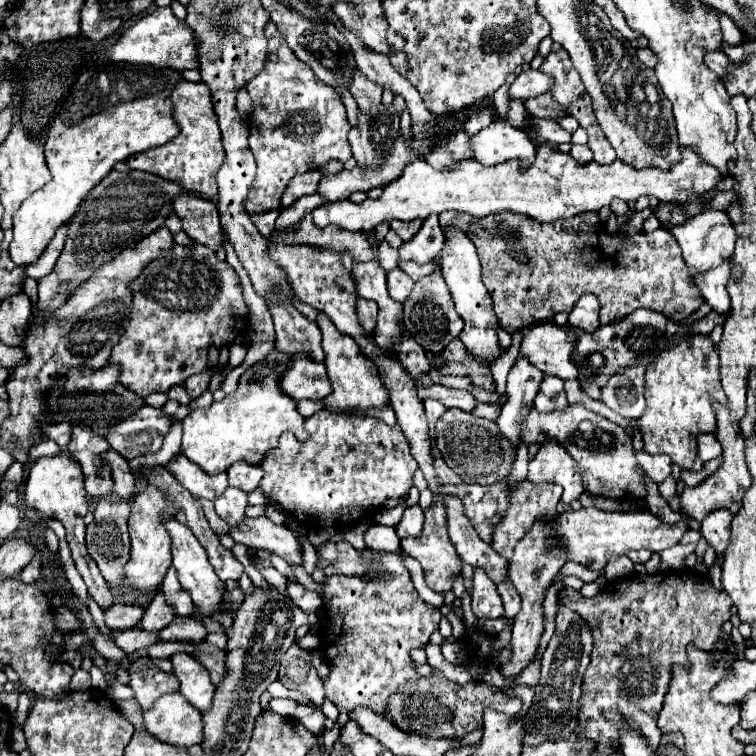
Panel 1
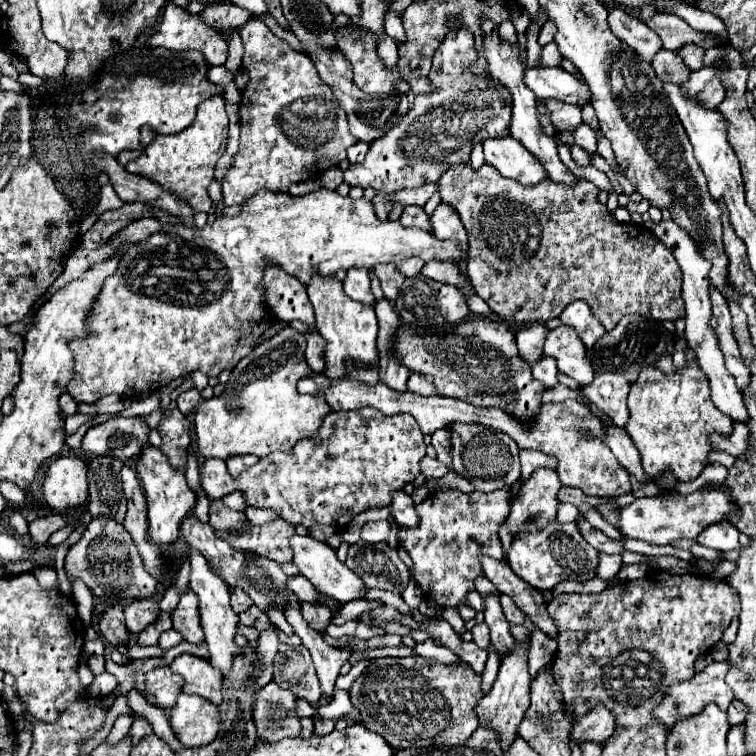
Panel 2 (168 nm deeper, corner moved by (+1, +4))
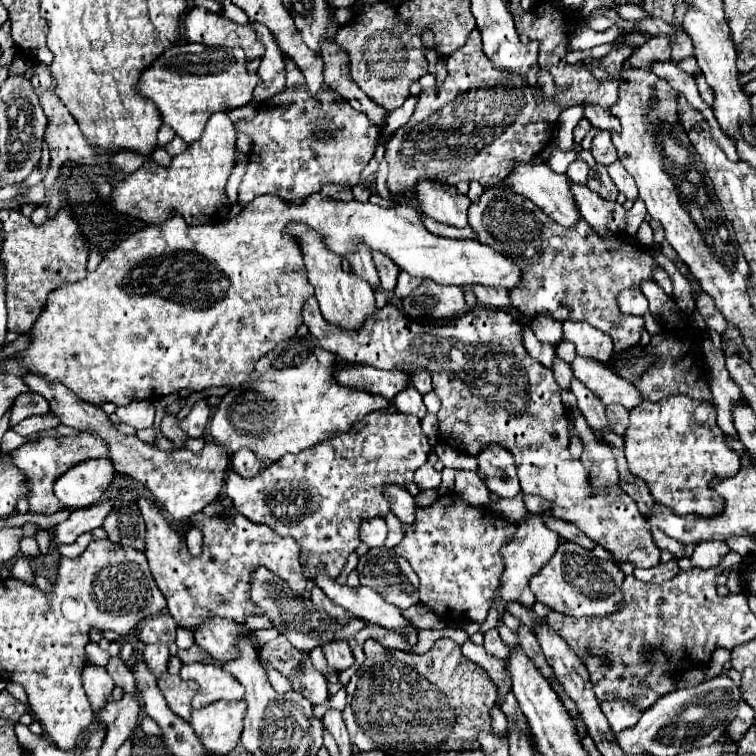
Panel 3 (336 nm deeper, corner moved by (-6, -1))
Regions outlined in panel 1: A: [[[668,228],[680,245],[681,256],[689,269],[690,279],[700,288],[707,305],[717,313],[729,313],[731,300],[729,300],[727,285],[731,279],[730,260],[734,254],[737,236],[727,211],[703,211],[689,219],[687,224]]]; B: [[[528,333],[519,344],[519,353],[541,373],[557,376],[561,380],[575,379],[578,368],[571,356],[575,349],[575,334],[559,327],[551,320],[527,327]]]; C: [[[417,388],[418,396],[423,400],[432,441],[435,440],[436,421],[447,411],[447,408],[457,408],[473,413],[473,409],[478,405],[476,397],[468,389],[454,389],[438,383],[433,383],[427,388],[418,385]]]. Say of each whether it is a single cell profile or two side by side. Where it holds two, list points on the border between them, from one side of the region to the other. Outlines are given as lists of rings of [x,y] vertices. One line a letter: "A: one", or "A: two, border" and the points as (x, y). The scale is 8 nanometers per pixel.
A: two, border (729, 261), (725, 259), (716, 266), (705, 271), (699, 271), (692, 280)
B: one
C: two, border (422, 399), (427, 397), (435, 398), (447, 407)

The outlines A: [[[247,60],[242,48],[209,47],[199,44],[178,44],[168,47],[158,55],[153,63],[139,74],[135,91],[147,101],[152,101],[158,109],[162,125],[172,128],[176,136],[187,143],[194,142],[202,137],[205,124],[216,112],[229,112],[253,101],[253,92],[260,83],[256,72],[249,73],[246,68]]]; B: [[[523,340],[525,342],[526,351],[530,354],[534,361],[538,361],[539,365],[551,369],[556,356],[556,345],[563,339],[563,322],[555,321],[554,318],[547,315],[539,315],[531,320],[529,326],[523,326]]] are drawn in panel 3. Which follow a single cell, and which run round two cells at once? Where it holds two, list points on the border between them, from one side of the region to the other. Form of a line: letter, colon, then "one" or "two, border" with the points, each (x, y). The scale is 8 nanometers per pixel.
A: one
B: two, border (529, 326), (536, 338), (554, 347)

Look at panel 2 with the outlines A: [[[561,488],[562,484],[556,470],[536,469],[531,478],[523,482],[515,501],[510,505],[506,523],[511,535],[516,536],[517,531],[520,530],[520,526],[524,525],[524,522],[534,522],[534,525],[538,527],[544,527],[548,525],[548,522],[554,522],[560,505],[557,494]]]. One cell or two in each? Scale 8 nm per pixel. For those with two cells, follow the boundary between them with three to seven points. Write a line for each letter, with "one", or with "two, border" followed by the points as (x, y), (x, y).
A: one

